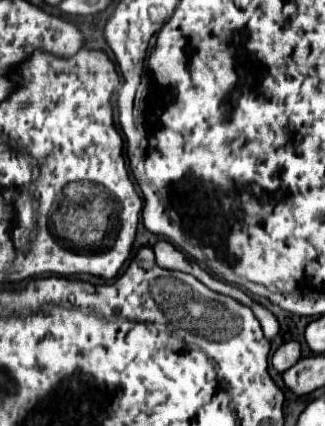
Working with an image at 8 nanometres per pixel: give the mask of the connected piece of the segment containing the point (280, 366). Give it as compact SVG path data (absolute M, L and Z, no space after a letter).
M291 340L291 342L287 342L287 344L283 344L283 346L277 348L277 352L273 354L271 364L273 364L273 368L277 372L285 372L293 364L297 364L299 358L301 358L301 344L295 342L295 340Z

